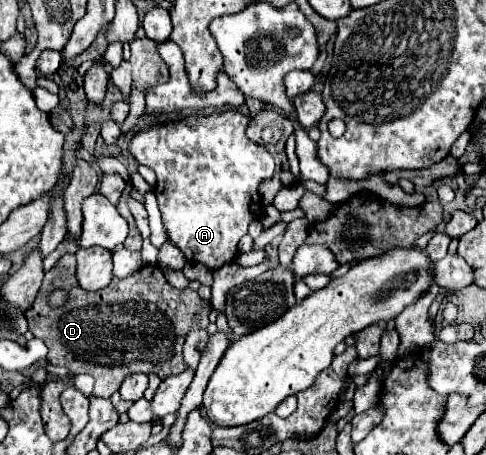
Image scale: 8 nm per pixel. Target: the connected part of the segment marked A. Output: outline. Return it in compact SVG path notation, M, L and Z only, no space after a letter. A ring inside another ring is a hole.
M238 110L216 112L210 116L188 116L176 124L144 128L130 144L132 156L140 164L152 168L158 176L154 192L170 242L182 250L188 262L200 262L210 270L216 270L236 258L238 240L248 232L248 224L262 216L258 184L274 174L274 158L266 148L246 138L246 124L248 116Z

